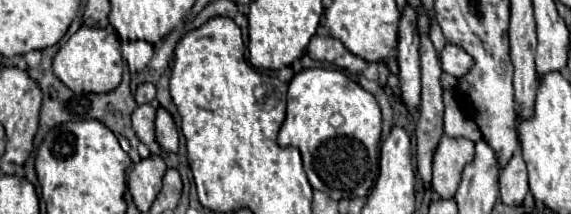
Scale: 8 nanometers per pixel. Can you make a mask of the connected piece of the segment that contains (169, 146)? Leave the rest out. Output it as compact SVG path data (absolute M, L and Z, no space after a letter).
M165 108L157 110L157 120L155 120L155 140L163 152L177 152L179 144L179 134L175 128L175 122L171 114Z

